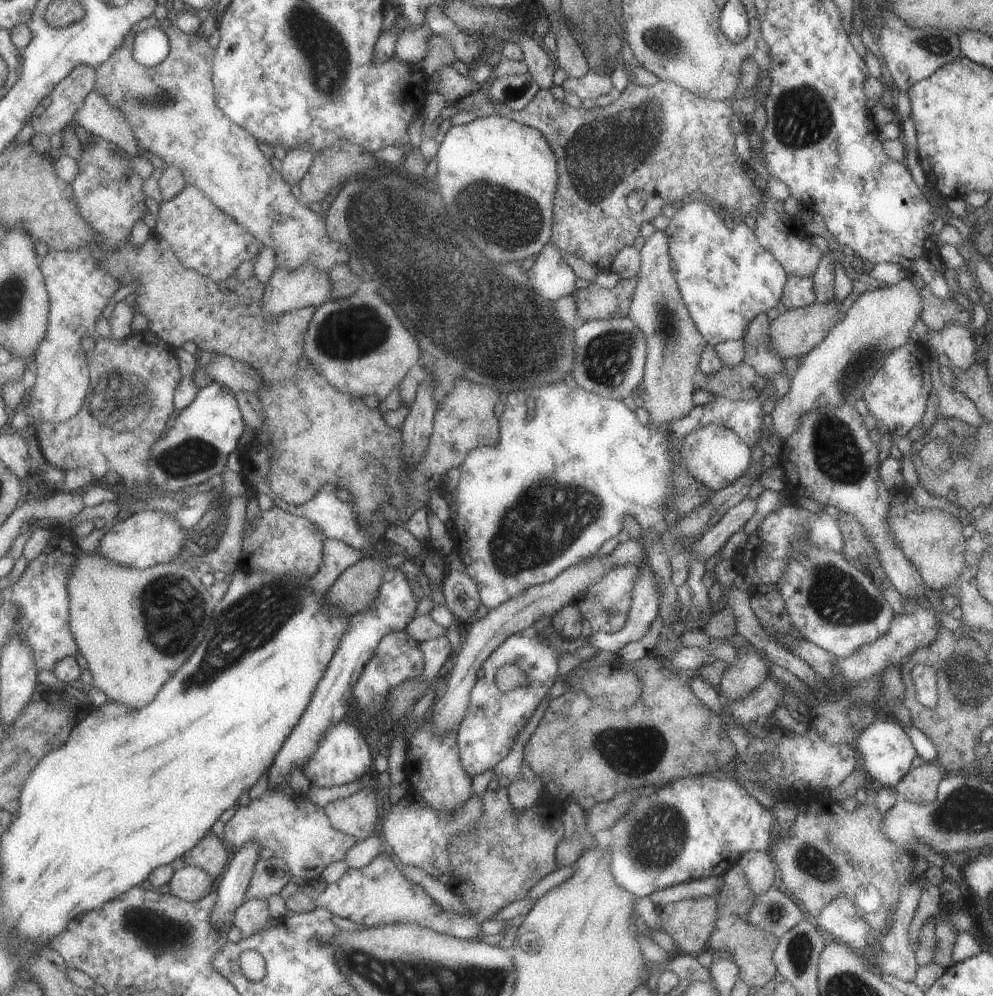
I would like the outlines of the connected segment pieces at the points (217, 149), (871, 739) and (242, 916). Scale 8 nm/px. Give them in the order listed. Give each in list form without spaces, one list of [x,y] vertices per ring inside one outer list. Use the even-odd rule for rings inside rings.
[[[155,16],[138,22],[125,38],[122,47],[103,63],[98,69],[96,89],[102,92],[113,106],[122,110],[131,121],[134,134],[138,138],[144,156],[149,153],[159,156],[167,165],[177,165],[184,170],[189,185],[203,189],[239,224],[251,231],[263,244],[276,252],[278,268],[297,270],[305,263],[311,262],[322,271],[330,271],[338,264],[350,264],[352,258],[347,245],[339,243],[330,237],[327,215],[313,212],[303,206],[303,200],[297,191],[289,184],[281,171],[275,170],[270,158],[265,156],[260,142],[246,128],[239,126],[216,103],[216,88],[214,85],[214,58],[216,48],[209,46],[207,37],[197,33],[187,34],[176,24],[171,24],[167,18],[157,20]],[[149,27],[159,27],[168,34],[172,51],[169,56],[157,66],[143,66],[134,55],[135,41],[139,32]]]
[[[888,717],[883,722],[873,721],[868,724],[854,738],[855,754],[860,756],[861,764],[869,781],[877,786],[895,786],[911,768],[911,760],[915,758],[917,750],[895,718]]]
[[[265,899],[246,900],[235,912],[233,925],[236,926],[243,938],[257,935],[268,928],[267,924],[274,920],[269,912],[269,902]]]

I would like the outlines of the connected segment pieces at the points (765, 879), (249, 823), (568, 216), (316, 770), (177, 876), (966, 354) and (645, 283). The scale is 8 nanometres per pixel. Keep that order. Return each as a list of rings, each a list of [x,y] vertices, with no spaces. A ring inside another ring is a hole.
[[[744,852],[736,863],[744,872],[755,895],[763,894],[769,887],[778,885],[777,868],[768,852]]]
[[[267,790],[261,798],[251,800],[247,807],[238,806],[234,816],[226,822],[226,841],[233,850],[244,847],[248,842],[259,841],[263,847],[276,852],[290,867],[292,874],[307,883],[321,878],[329,864],[347,858],[347,852],[357,844],[355,836],[334,827],[327,811],[313,801],[299,804],[297,798],[289,800],[283,792]]]
[[[446,65],[442,68],[439,82],[433,80],[432,76],[429,80],[428,92],[438,90],[445,98],[447,106],[455,105],[461,111],[478,111],[480,116],[508,116],[521,124],[538,128],[547,137],[558,156],[560,176],[551,243],[598,270],[609,268],[622,248],[632,246],[633,240],[640,236],[641,222],[651,223],[655,216],[662,213],[662,206],[665,204],[671,204],[675,200],[684,201],[693,196],[708,196],[715,207],[725,210],[729,220],[750,222],[757,243],[771,253],[787,275],[811,277],[817,268],[822,253],[813,241],[813,236],[804,231],[803,222],[787,215],[781,201],[769,196],[761,200],[762,188],[755,187],[745,173],[747,164],[735,151],[735,135],[729,127],[729,118],[733,114],[729,99],[704,99],[671,81],[658,80],[649,86],[628,83],[616,100],[613,99],[606,106],[593,106],[590,109],[569,106],[567,102],[555,98],[551,90],[541,88],[527,108],[514,111],[506,104],[493,101],[487,91],[469,74],[463,76],[453,66]],[[635,190],[641,190],[645,194],[645,204],[641,212],[629,209],[625,201],[629,192]],[[759,202],[764,204],[763,214],[755,210]]]
[[[341,721],[322,736],[318,751],[306,764],[303,773],[311,785],[329,788],[359,781],[363,774],[369,772],[371,766],[373,766],[373,756],[371,756],[371,748],[365,742],[363,734],[353,726],[353,723],[347,724],[347,722]]]
[[[186,865],[174,872],[168,884],[171,892],[186,901],[203,900],[215,888],[214,876],[204,868]]]
[[[953,324],[943,330],[930,331],[927,347],[932,353],[946,354],[950,368],[963,370],[975,363],[976,337],[963,325]]]
[[[656,230],[645,238],[640,252],[638,284],[628,317],[643,333],[646,340],[646,361],[639,390],[649,421],[669,423],[684,416],[695,406],[692,392],[698,377],[700,354],[708,345],[695,328],[682,301],[668,253],[668,242],[663,231]]]

